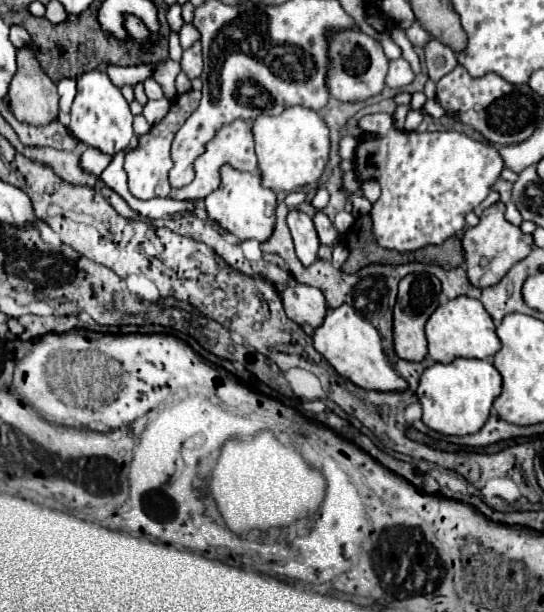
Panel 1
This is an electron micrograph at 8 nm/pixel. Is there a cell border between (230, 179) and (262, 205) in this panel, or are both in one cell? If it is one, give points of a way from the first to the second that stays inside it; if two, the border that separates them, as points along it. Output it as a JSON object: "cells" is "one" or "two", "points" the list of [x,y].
{"cells":"one","points":[[243,198]]}

